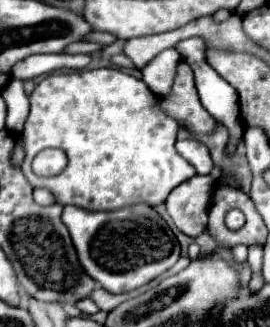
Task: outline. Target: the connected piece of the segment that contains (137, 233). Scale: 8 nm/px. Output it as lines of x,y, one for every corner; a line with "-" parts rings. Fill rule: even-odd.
76,205
64,207
64,225
70,231
80,265
90,277
100,281
106,291
124,293
138,289
180,259
180,243
168,223
150,205
132,205
116,211
88,211
-
152,233
152,241
150,241
-
152,243
152,247
150,247

